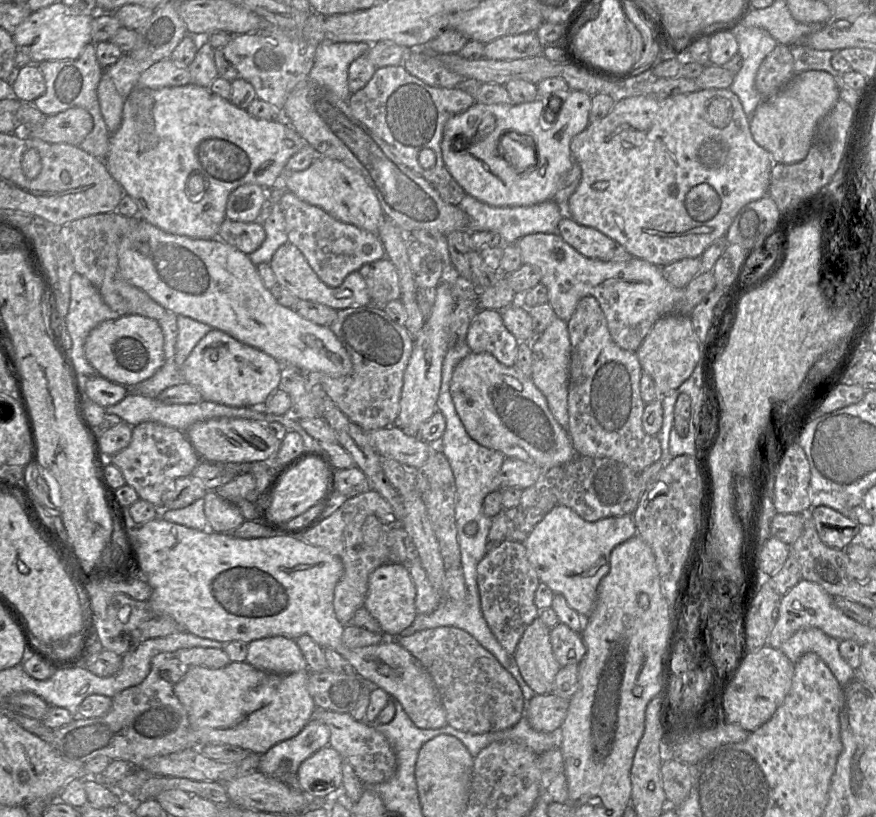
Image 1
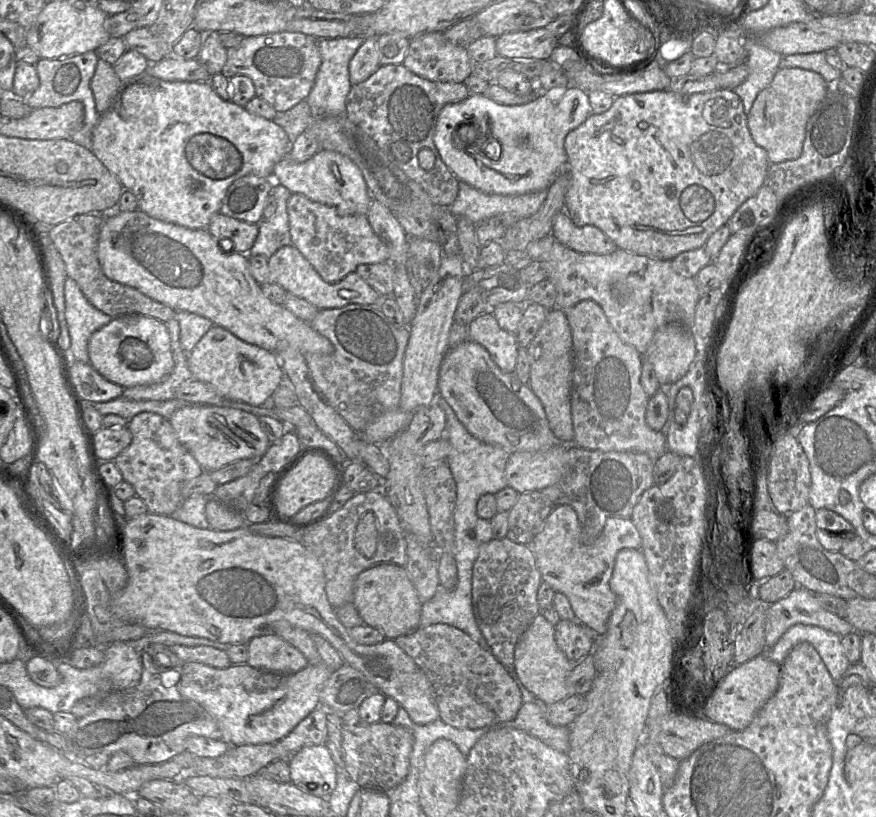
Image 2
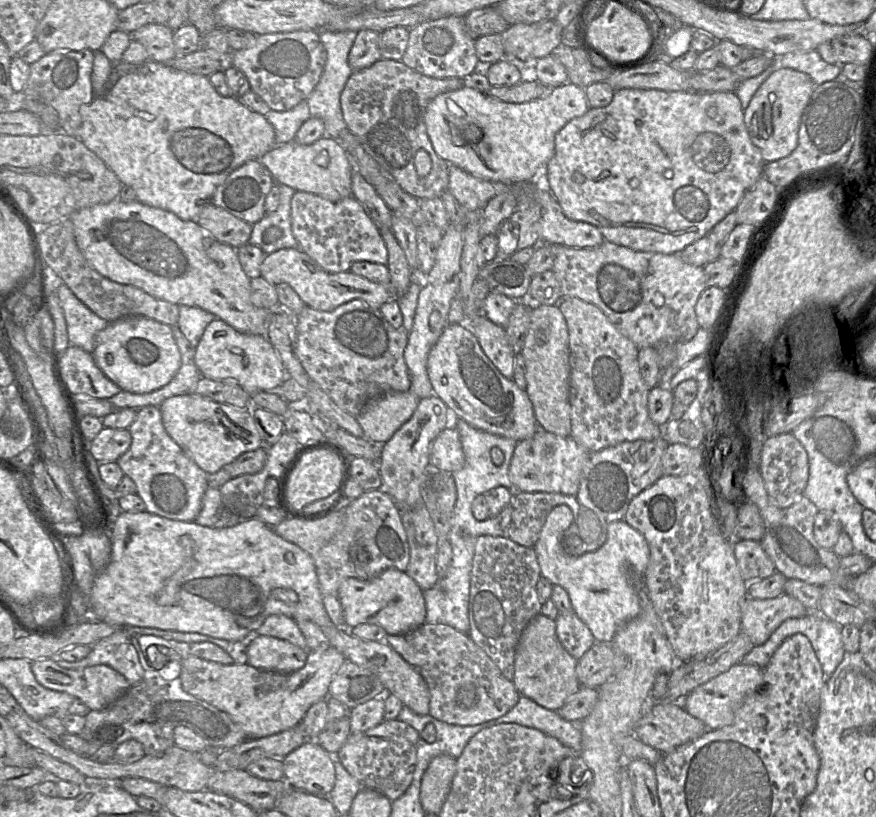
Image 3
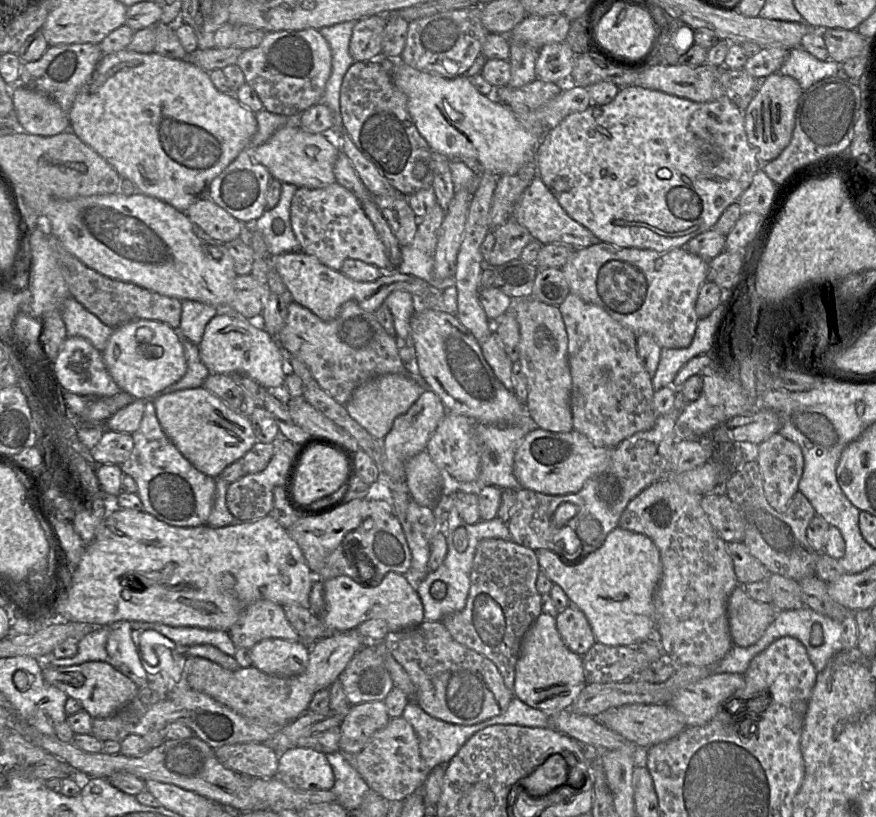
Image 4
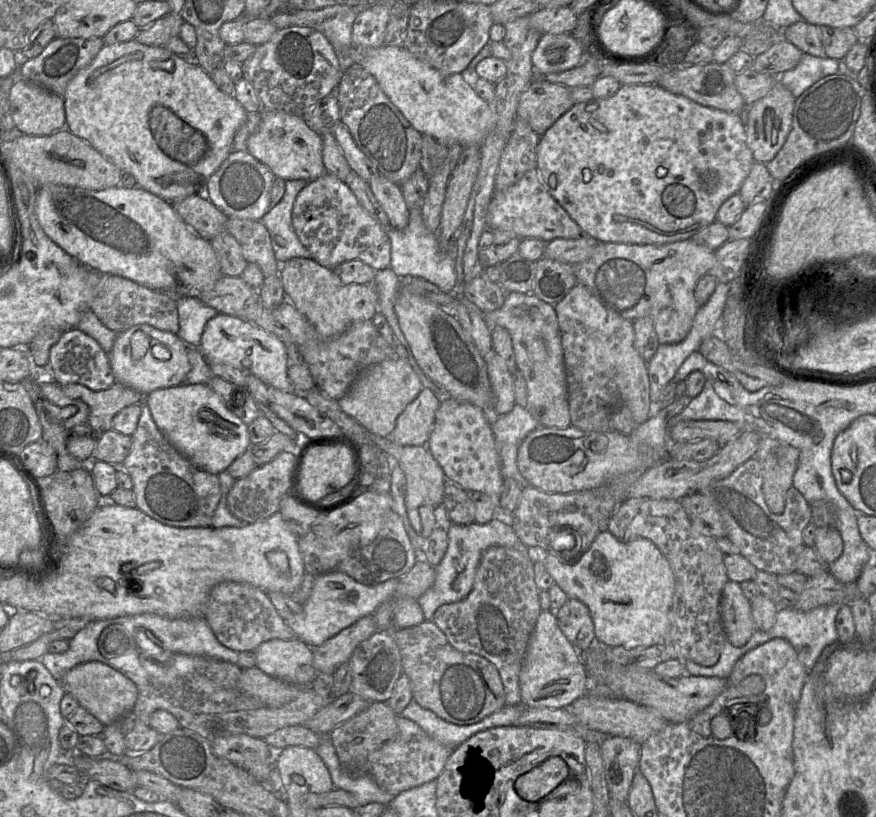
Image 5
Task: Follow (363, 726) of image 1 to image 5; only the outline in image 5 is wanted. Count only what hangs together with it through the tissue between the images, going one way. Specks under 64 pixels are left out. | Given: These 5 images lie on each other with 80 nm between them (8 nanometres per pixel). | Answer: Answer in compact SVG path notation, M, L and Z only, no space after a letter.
M397 716L396 724L397 737L370 755L367 771L374 781L392 796L436 780L454 750L431 738L412 720Z

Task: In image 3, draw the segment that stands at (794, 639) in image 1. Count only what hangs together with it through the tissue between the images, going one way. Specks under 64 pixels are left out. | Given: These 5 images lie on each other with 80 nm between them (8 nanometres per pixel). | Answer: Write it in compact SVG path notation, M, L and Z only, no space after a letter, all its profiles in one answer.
M809 613L801 618L791 618L784 621L762 645L755 646L741 661L745 665L765 667L779 646L794 634L804 635L811 643L821 664L824 675L829 678L843 661L845 649L842 642L842 627L819 613Z

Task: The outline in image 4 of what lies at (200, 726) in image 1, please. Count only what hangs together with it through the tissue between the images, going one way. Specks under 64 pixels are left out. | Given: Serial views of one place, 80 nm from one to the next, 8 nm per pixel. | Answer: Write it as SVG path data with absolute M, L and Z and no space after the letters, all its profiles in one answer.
M356 629L327 634L324 638L310 646L309 661L306 670L299 675L290 677L268 675L253 665L249 667L240 667L237 670L231 671L205 658L188 657L185 663L187 681L192 689L209 695L216 701L245 717L270 720L280 725L286 725L308 710L312 697L317 691L330 689L332 683L338 679L353 656L367 644L367 642L370 641L366 641Z

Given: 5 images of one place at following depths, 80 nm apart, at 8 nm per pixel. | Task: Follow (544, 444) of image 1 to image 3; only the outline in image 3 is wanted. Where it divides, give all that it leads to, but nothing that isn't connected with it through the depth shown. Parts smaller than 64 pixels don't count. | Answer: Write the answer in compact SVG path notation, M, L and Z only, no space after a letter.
M465 323L447 325L429 352L427 372L434 394L445 403L454 418L461 418L477 429L517 442L531 438L539 429L526 390L520 389L513 379L508 379L500 373Z

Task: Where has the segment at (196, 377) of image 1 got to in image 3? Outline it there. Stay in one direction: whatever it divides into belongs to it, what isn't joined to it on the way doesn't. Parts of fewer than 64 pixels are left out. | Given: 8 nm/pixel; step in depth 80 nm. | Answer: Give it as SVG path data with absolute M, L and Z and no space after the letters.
M218 318L211 321L195 348L195 365L202 377L215 381L235 381L247 393L274 392L286 379L286 369L265 335L245 334Z

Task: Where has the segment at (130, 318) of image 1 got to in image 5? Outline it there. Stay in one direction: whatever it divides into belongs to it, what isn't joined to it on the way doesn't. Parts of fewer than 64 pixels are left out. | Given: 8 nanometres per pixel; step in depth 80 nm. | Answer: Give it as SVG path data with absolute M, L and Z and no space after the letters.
M139 324L117 333L108 358L116 381L146 396L154 390L182 384L191 370L188 348L178 334Z

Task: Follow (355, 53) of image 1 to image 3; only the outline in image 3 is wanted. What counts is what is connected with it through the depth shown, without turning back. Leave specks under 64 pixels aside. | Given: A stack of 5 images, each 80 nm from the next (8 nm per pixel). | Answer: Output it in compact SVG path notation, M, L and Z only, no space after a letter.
M325 29L318 30L318 32L321 43L326 50L326 61L318 83L307 98L307 103L311 117L319 118L324 123L325 133L323 136L338 140L341 133L347 128L341 110L340 96L353 72L348 63L348 55L357 32L336 32Z

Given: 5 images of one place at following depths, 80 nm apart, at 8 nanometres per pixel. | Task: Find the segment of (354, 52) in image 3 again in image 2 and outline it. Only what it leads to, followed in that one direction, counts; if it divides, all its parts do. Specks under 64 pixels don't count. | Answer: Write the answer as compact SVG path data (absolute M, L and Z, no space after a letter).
M366 36L349 62L349 80L356 85L368 79L380 66L375 36Z

